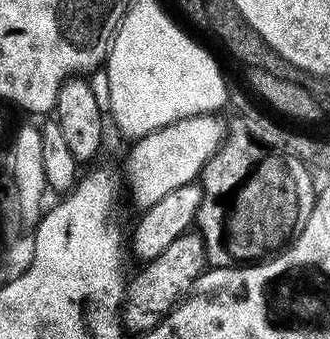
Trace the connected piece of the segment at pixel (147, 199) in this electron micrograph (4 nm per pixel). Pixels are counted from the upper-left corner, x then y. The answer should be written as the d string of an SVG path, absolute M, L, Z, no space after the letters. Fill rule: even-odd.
M216 114L189 116L148 133L132 144L125 161L125 177L137 210L149 209L171 191L192 184L200 176L206 162L225 139L227 125L219 118Z

